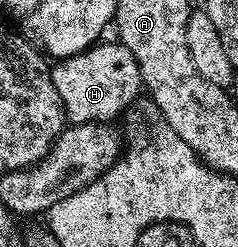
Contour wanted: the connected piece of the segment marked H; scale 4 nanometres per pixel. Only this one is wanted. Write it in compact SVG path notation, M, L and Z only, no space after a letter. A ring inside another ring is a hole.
M117 40L106 41L99 41L90 49L80 52L76 56L59 58L53 63L50 75L60 92L60 100L67 119L73 125L79 126L85 122L113 123L115 121L113 118L120 117L137 100L138 93L140 95L143 93L140 64L136 64L136 56L132 56L132 52L128 52L128 48Z

